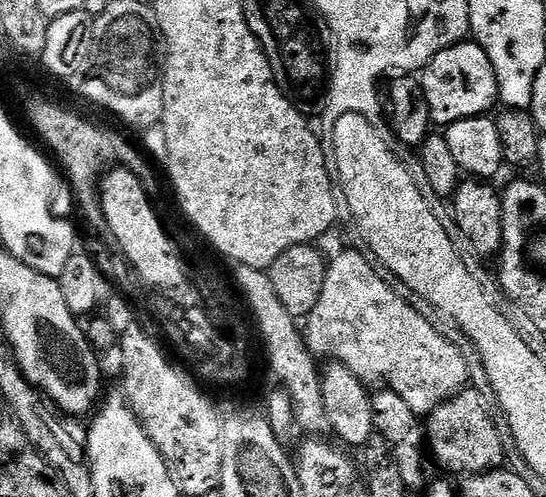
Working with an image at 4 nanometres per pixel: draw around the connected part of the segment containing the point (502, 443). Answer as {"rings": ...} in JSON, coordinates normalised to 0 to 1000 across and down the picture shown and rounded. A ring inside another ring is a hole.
{"rings":[[[853,781],[832,793],[815,809],[804,811],[782,837],[775,863],[789,922],[815,946],[830,954],[857,958],[888,954],[927,936],[927,883],[918,883],[919,859],[896,835],[896,817],[874,785]],[[793,903],[793,913],[791,913]]]}

